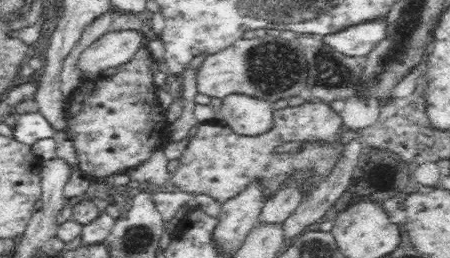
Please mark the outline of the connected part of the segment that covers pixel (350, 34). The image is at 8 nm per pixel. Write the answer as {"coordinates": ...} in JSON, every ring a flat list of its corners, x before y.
{"coordinates":[[387,16,354,24,341,32,325,36,325,41,350,57,365,57,389,38]]}

